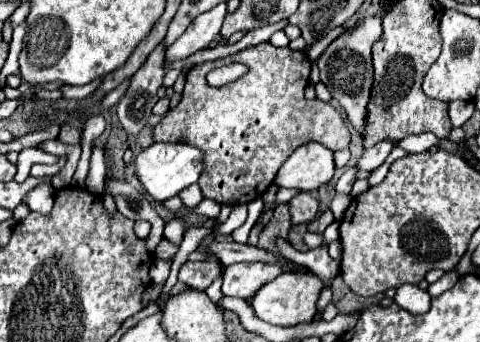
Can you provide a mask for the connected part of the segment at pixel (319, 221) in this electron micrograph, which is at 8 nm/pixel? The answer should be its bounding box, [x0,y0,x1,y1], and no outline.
[309,210,335,234]

